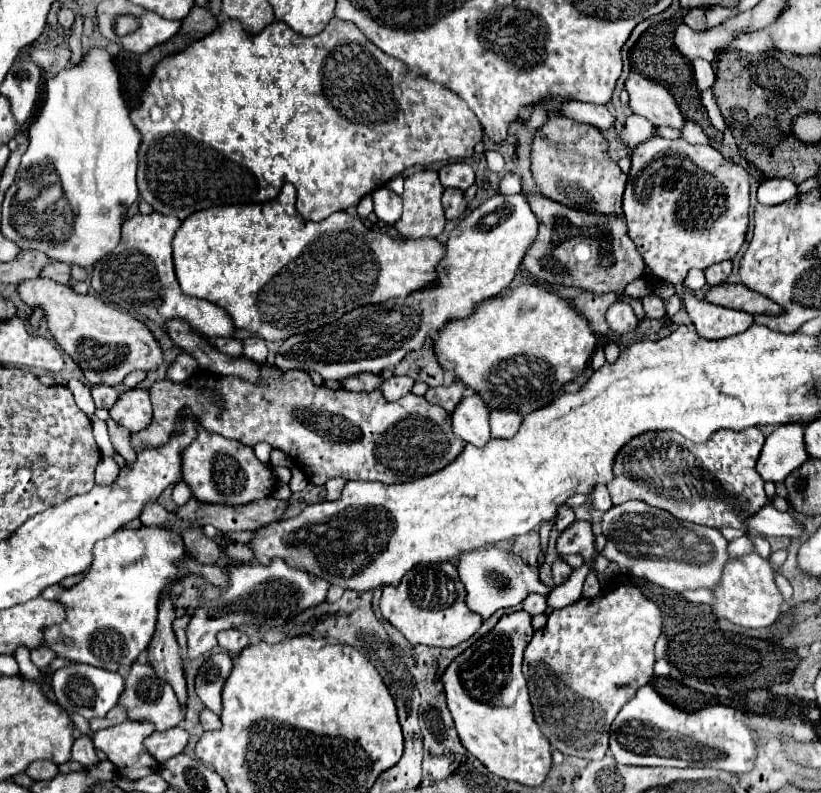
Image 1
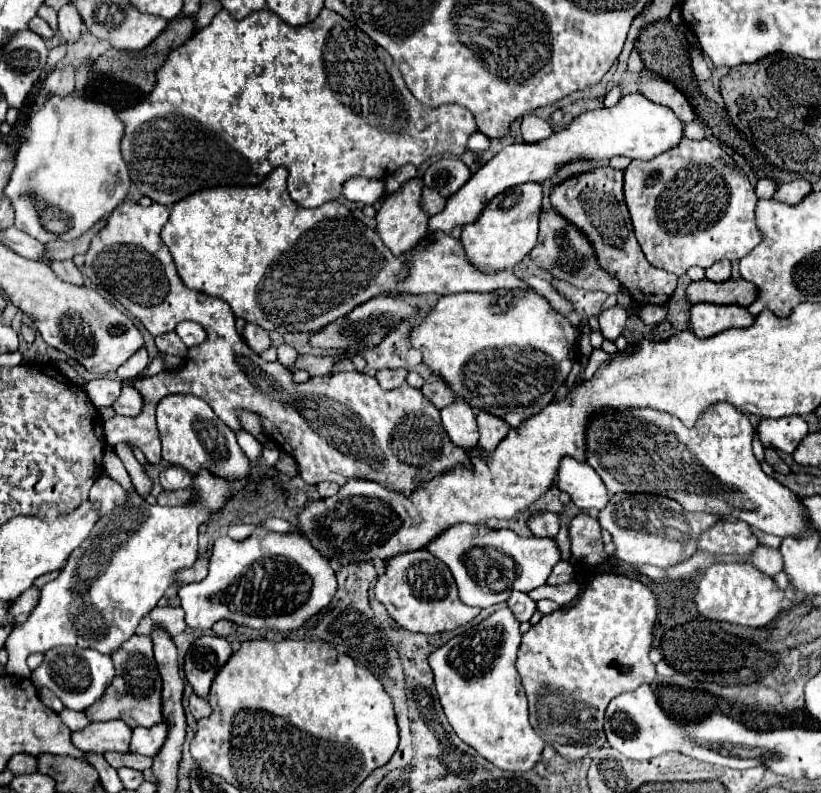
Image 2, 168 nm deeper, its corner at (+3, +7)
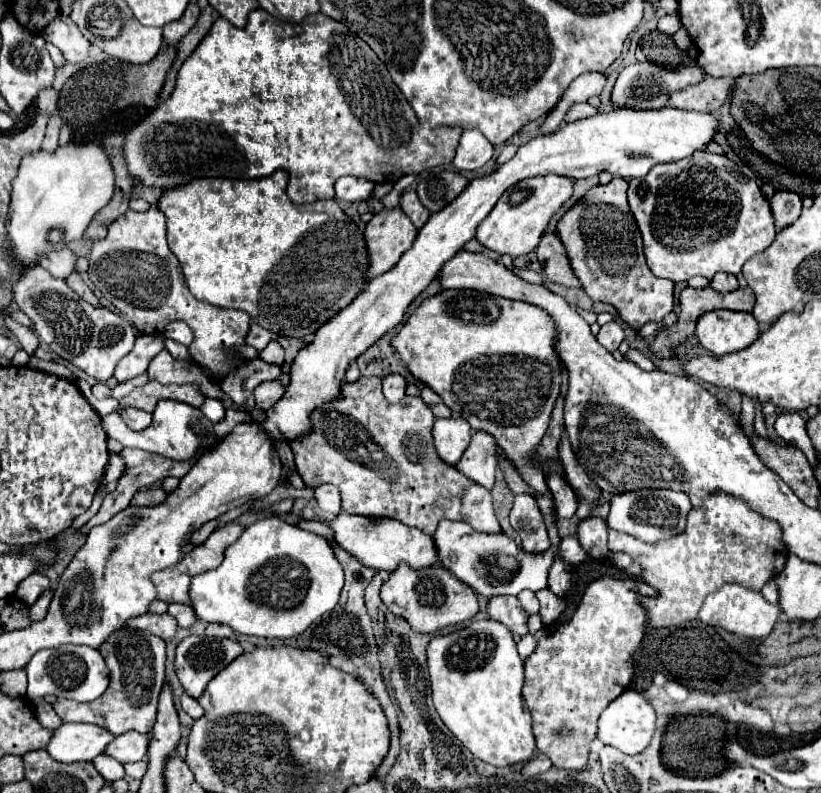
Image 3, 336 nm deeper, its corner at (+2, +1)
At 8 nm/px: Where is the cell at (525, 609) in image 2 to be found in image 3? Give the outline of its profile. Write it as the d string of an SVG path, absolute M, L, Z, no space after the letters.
M513 595L491 597L485 611L487 611L489 619L499 621L507 629L511 629L513 635L519 635L519 637L527 635L527 617L529 615L525 611L521 611L517 597L513 597Z

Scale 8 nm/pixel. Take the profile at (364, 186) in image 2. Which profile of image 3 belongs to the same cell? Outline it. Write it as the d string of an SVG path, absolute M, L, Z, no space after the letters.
M339 177L335 181L335 197L343 201L367 201L371 197L373 183L359 177Z

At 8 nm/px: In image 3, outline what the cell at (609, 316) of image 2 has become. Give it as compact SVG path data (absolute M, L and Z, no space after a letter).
M611 321L611 323L605 323L599 333L597 333L597 341L607 349L607 351L615 351L619 347L619 343L623 341L623 329L619 323Z

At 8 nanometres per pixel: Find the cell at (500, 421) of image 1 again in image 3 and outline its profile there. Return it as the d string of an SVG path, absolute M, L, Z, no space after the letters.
M477 431L471 439L469 449L465 449L461 461L457 461L455 469L475 481L477 485L491 489L495 483L497 469L497 443L489 433Z

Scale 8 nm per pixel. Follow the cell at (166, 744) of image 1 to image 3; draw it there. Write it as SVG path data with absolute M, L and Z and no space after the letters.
M129 731L123 733L119 737L115 737L107 749L105 755L117 759L119 763L135 763L141 761L147 753L147 745L149 745L149 737L137 731Z

